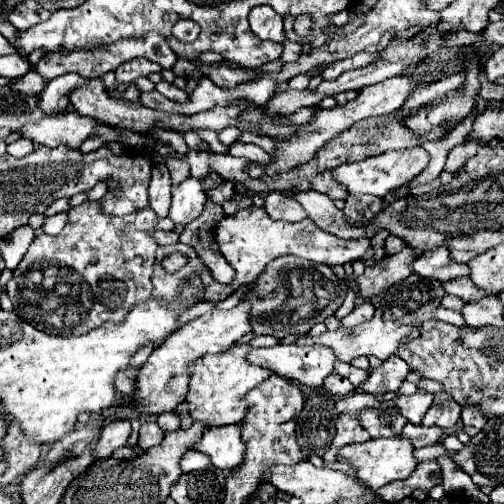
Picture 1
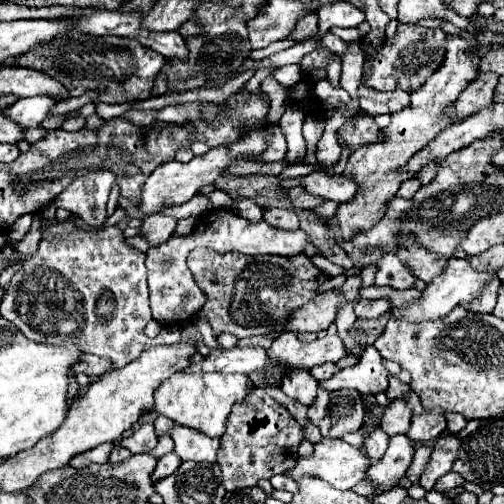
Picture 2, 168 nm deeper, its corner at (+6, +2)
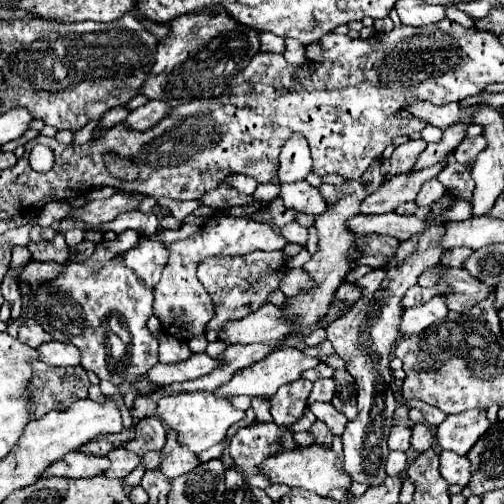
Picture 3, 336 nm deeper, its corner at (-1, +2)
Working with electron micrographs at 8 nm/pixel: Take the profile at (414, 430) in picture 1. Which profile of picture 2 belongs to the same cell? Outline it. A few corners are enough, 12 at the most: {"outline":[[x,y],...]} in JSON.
{"outline":[[407,435],[389,439],[381,461],[369,467],[375,493],[387,493],[413,459]]}

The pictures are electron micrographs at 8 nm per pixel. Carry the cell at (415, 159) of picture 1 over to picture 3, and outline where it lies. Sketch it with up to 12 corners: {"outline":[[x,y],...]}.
{"outline":[[308,181],[282,185],[286,207],[320,215],[328,203]]}

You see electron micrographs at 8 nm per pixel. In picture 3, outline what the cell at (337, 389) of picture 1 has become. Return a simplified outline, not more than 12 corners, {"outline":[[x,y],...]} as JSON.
{"outline":[[322,421],[312,425],[314,443],[332,445],[332,431]]}

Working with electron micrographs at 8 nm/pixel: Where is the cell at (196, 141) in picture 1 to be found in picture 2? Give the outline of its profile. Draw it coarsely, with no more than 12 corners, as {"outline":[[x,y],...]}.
{"outline":[[263,131],[215,147],[187,165],[159,165],[141,201],[121,197],[129,217],[187,203],[211,185],[223,167],[255,159],[267,147]]}

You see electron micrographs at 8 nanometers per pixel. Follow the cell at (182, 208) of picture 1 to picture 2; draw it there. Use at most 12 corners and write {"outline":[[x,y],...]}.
{"outline":[[153,213],[143,219],[139,235],[151,247],[173,235],[177,219]]}

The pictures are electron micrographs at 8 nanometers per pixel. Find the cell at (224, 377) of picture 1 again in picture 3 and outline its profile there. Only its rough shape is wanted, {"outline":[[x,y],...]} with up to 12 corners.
{"outline":[[208,391],[172,393],[158,417],[200,453],[244,419]]}

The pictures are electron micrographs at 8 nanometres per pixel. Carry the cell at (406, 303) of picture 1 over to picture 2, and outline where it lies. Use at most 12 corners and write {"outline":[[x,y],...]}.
{"outline":[[283,333],[267,351],[263,379],[279,387],[285,373],[337,363],[339,335],[303,343]]}

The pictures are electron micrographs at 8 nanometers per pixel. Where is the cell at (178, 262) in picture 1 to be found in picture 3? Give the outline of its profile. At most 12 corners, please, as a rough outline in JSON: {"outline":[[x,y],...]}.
{"outline":[[284,251],[206,257],[206,339],[270,303],[290,273]]}

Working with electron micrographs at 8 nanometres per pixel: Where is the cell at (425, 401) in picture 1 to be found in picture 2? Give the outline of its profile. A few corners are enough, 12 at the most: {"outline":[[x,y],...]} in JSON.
{"outline":[[395,401],[385,409],[379,427],[389,437],[407,433],[411,411]]}

